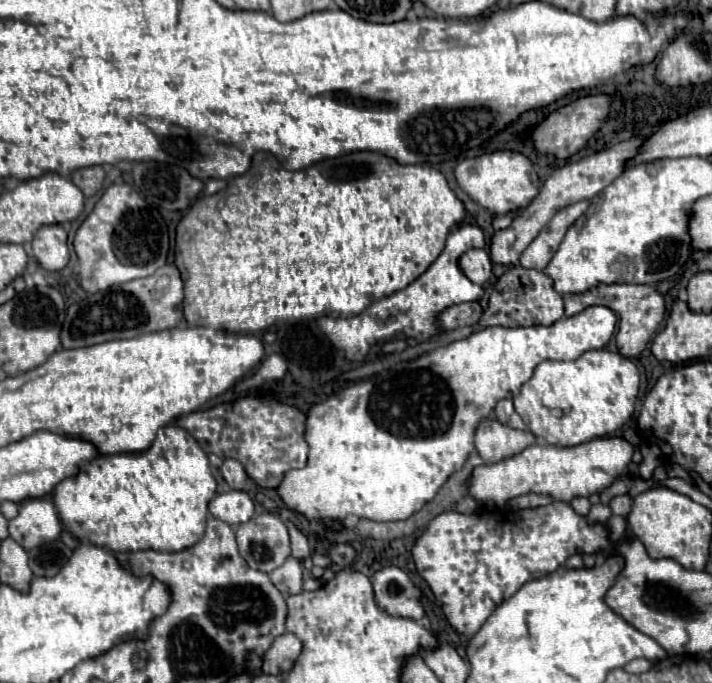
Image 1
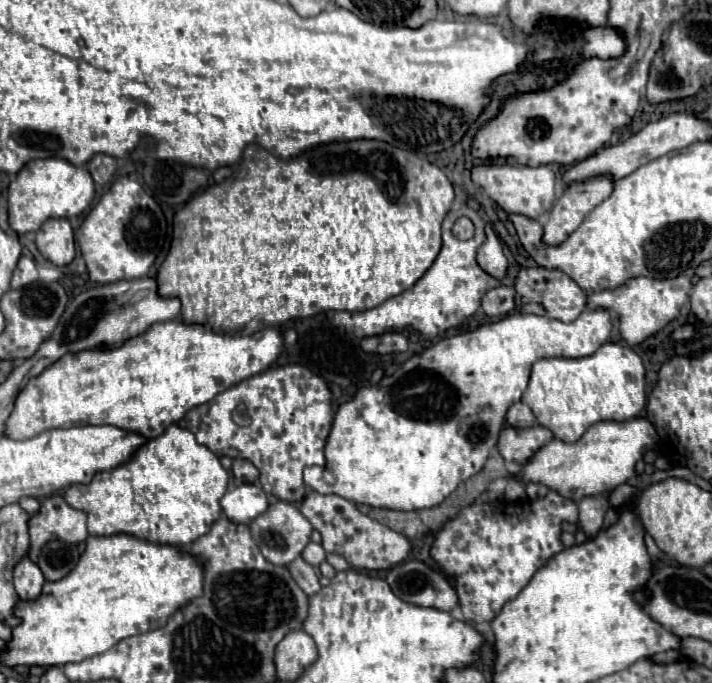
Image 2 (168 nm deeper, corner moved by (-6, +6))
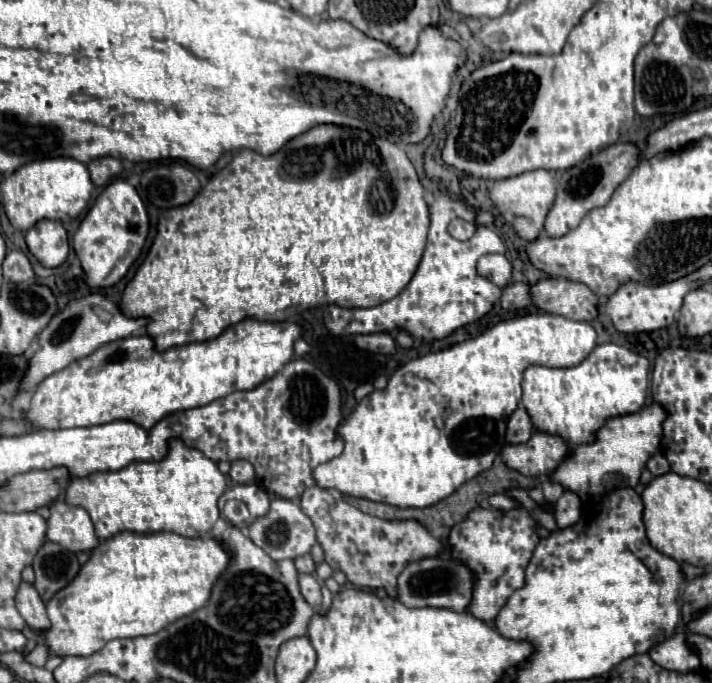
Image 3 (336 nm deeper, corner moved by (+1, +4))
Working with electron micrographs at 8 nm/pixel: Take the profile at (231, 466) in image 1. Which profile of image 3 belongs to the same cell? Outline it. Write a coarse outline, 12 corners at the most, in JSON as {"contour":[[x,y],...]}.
{"contour":[[244,460],[232,462],[230,478],[238,484],[254,482],[254,468]]}

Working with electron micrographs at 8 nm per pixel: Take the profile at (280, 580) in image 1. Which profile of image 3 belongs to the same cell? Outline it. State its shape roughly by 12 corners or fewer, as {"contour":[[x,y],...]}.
{"contour":[[298,574],[300,592],[312,608],[322,604],[320,584],[312,574]]}

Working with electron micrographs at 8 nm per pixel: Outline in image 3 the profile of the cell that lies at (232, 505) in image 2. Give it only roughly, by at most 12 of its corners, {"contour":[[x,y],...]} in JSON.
{"contour":[[236,484],[218,500],[242,500],[254,518],[268,512],[270,500],[258,484]]}

